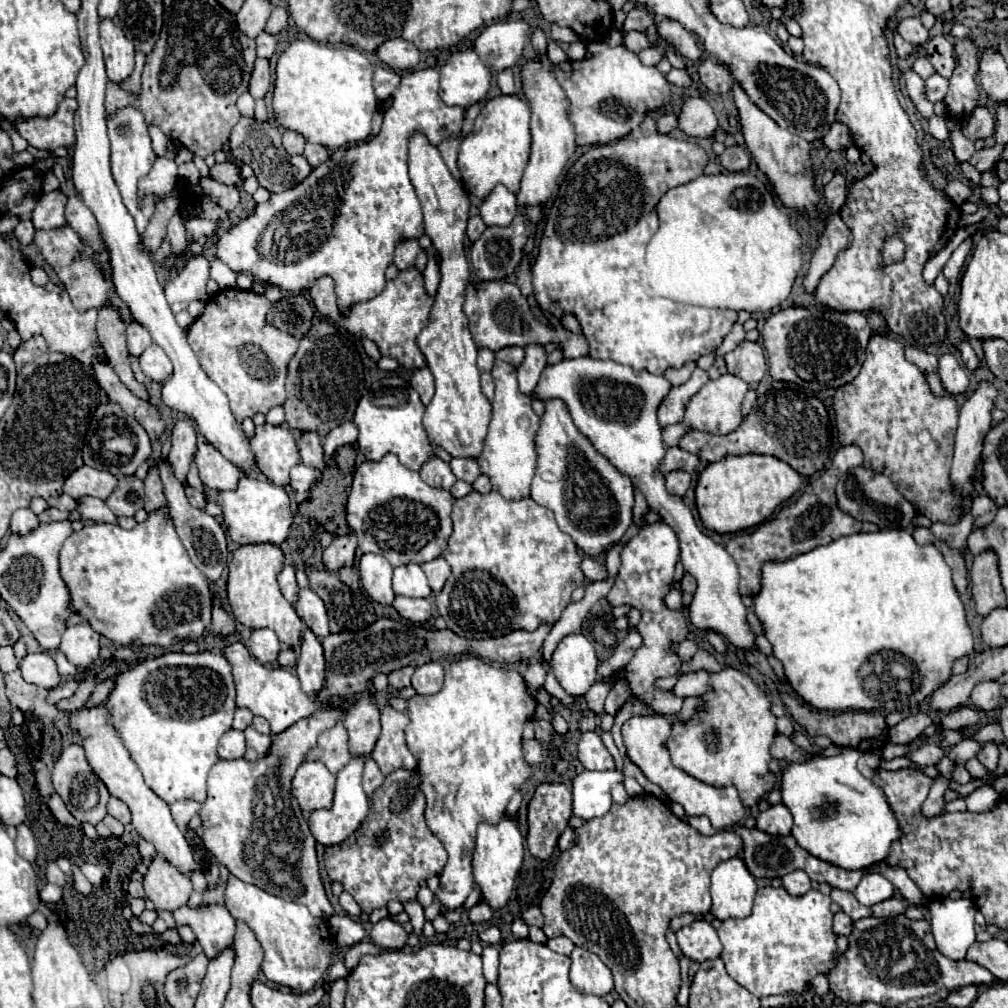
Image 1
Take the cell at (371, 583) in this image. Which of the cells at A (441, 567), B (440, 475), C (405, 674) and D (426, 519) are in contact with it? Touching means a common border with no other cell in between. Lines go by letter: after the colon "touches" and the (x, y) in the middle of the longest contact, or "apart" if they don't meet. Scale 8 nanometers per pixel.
A: apart
B: apart
C: apart
D: touches (380, 555)

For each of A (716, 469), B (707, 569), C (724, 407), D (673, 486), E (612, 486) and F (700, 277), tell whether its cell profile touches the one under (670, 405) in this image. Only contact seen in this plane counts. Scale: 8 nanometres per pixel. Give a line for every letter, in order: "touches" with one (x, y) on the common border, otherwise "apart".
A: apart
B: touches (658, 408)
C: touches (686, 404)
D: apart
E: apart
F: apart

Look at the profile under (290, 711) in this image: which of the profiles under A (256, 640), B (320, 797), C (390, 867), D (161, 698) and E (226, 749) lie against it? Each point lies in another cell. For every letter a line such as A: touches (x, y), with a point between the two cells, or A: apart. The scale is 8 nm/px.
A: touches (255, 657)
B: apart
C: apart
D: touches (232, 677)
E: apart

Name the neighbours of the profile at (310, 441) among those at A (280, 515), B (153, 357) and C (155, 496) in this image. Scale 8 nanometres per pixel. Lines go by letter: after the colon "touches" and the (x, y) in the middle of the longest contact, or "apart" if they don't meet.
A: apart
B: apart
C: apart

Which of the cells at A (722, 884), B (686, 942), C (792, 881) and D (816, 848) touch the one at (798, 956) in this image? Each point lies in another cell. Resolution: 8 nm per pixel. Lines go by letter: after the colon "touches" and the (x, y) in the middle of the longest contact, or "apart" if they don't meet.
A: touches (747, 915)
B: touches (720, 941)
C: touches (795, 895)
D: apart

